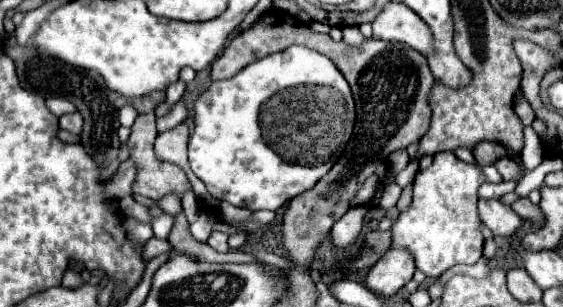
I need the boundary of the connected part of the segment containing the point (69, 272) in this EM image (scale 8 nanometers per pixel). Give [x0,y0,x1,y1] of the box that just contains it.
[62,269,84,289]

